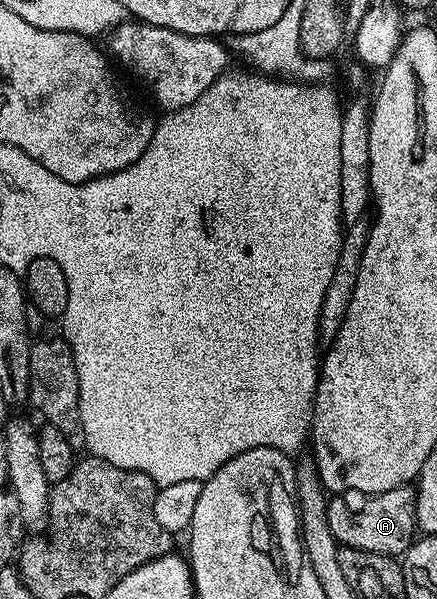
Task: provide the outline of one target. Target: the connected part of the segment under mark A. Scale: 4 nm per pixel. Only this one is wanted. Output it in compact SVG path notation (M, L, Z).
M411 486L395 487L381 495L373 495L361 511L351 511L344 497L332 497L328 502L330 533L340 547L373 551L379 555L403 556L414 542L416 524L416 491Z

